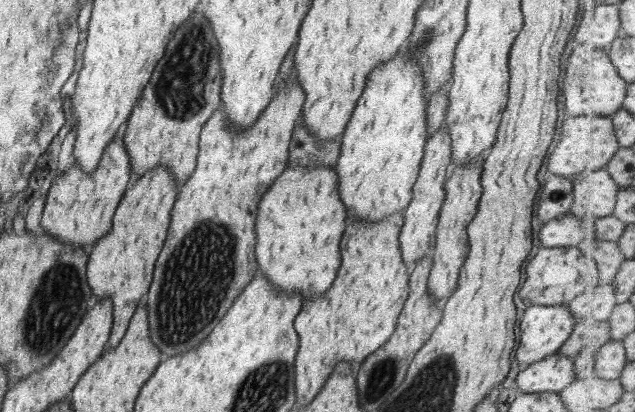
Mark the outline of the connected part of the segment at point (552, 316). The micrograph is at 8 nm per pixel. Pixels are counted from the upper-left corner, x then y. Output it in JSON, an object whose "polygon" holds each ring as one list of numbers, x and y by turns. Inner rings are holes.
{"polygon":[[530,305,520,322,520,342,514,356,525,367,558,352,570,339,576,318,568,305]]}

